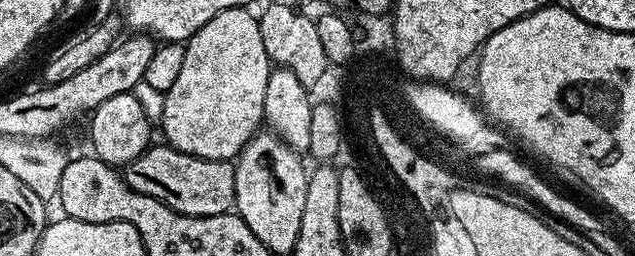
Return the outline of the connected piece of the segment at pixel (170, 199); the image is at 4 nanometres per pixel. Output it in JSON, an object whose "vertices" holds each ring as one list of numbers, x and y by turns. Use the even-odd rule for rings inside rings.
{"vertices":[[152,144,145,152,141,152,141,156,137,156,137,160,122,167,121,173,129,188,145,196,153,196,153,200,161,200,161,204,185,216,217,216,228,213,235,204,235,162,231,160,205,160,201,156,186,154,166,144]]}

